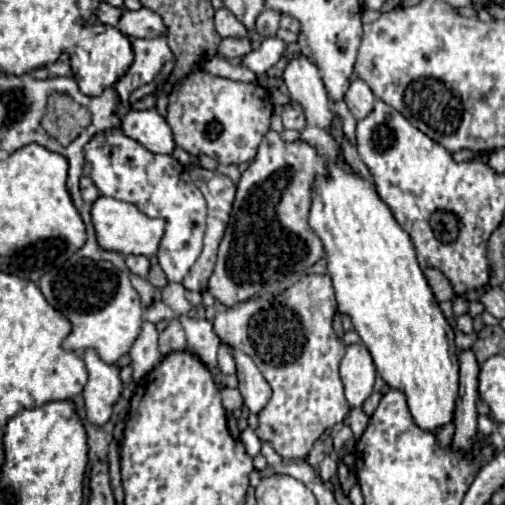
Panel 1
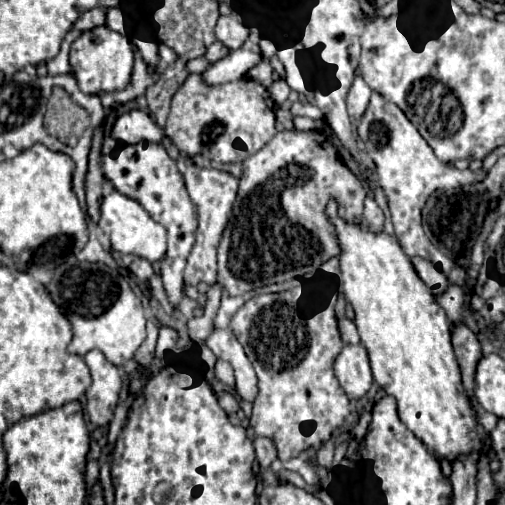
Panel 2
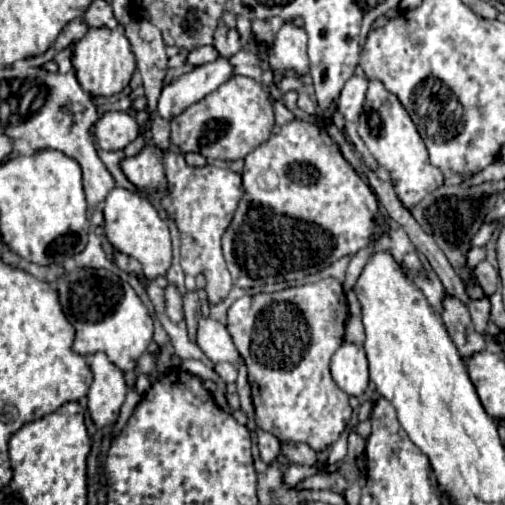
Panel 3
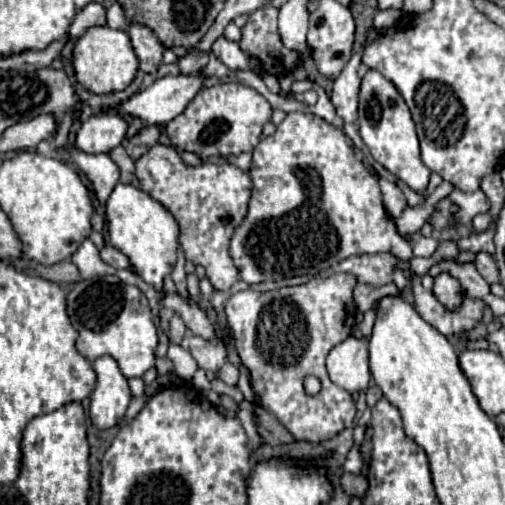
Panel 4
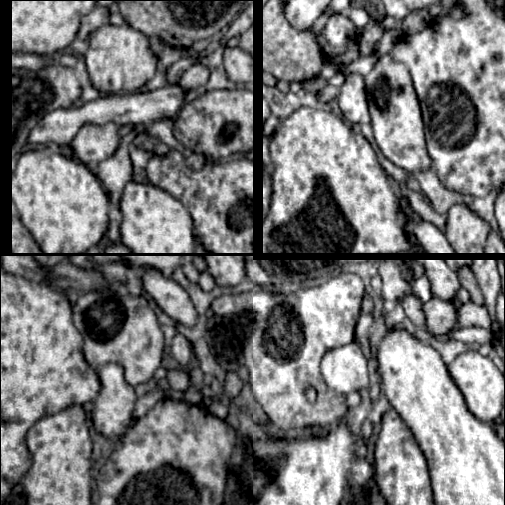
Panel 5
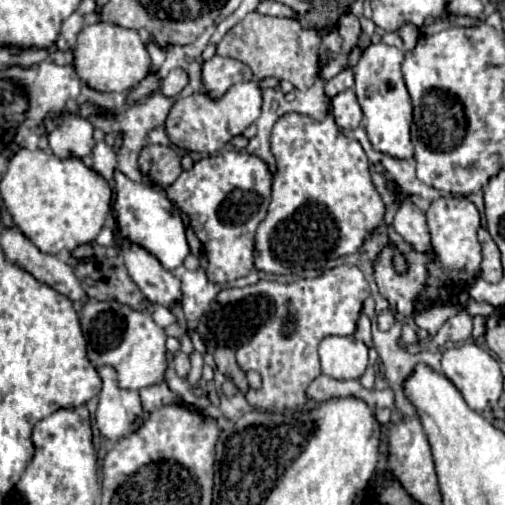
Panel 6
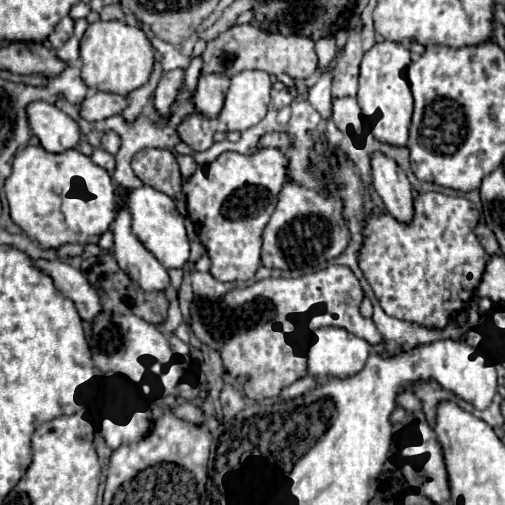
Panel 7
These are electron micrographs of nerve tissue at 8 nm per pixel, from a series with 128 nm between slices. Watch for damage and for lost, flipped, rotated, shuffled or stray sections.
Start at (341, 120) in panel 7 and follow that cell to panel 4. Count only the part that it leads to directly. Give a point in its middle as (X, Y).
(346, 90)

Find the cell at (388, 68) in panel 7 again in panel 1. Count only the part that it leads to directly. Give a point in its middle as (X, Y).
(415, 176)

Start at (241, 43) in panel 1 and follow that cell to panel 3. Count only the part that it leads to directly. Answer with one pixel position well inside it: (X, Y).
(204, 55)

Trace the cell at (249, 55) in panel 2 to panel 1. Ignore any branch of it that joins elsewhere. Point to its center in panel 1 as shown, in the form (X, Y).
(271, 51)

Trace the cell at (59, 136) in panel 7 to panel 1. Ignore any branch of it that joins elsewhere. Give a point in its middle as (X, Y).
(149, 128)

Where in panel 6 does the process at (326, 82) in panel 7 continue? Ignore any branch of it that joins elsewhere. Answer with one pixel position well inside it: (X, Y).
(323, 207)

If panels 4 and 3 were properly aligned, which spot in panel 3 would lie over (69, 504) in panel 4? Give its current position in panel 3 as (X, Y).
(69, 504)

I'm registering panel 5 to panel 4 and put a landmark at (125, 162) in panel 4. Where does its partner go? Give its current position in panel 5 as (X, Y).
(136, 163)

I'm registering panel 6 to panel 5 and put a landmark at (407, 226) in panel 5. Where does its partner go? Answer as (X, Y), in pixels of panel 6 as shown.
(397, 226)

